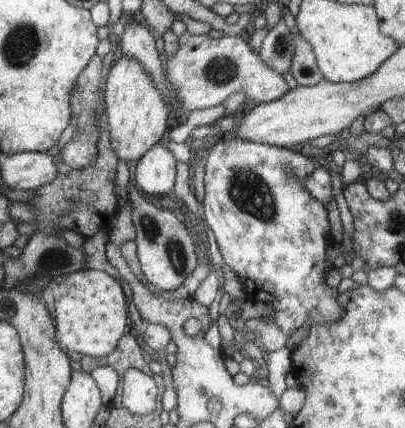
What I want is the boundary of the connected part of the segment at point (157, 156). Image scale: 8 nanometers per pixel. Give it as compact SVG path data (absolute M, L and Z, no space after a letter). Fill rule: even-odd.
M163 142L155 143L137 160L133 170L135 186L147 194L170 195L175 181L175 160Z

